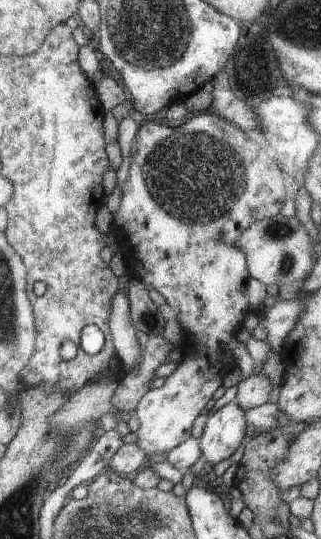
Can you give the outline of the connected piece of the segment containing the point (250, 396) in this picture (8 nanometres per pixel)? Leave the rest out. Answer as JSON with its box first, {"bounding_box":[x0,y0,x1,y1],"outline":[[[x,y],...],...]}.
{"bounding_box":[233,371,272,411],"outline":[[[258,371],[248,378],[241,379],[236,385],[237,393],[233,401],[243,411],[267,403],[269,392],[272,390],[268,378]]]}

